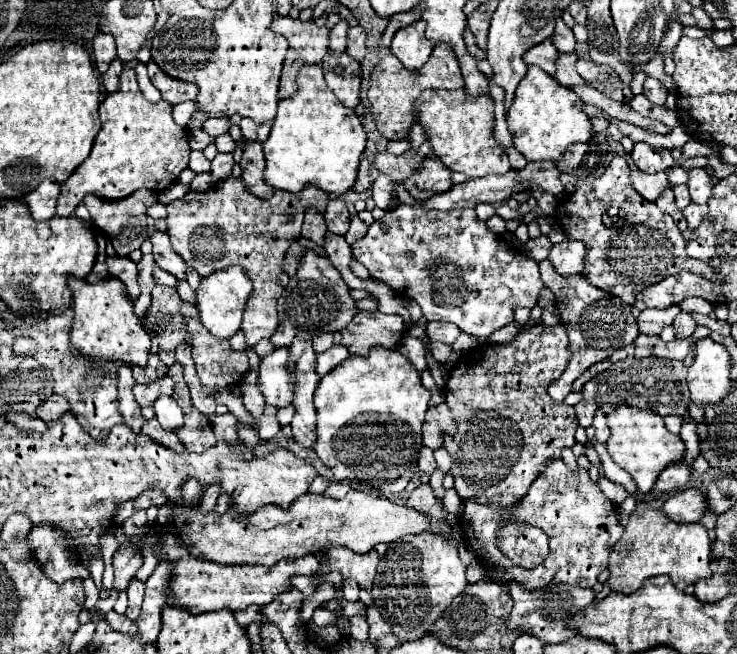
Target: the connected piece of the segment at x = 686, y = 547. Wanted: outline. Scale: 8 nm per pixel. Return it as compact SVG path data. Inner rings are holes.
M641 502L637 510L631 514L629 524L621 540L613 546L609 554L609 588L611 592L631 594L641 586L641 580L649 576L667 574L677 590L685 590L687 586L695 584L701 578L711 574L711 540L707 536L707 528L701 524L677 524L665 518L661 510L649 510Z

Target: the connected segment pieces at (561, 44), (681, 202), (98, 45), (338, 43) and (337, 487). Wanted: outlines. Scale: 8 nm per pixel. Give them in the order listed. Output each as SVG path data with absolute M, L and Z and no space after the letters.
M557 18L557 26L555 26L555 32L553 32L553 44L557 46L557 50L569 52L569 54L575 52L575 46L577 46L573 30L561 18Z
M681 184L681 186L675 186L673 188L673 194L675 194L675 202L677 202L677 206L683 210L683 208L687 208L689 204L691 204L691 198L689 198L689 188L685 186L685 184Z
M97 32L95 40L93 40L93 56L95 56L97 70L103 74L107 70L109 62L115 58L115 38L111 34Z
M339 22L337 26L333 26L331 42L329 42L329 48L333 52L343 52L345 50L345 46L347 46L347 30L349 30L347 22Z
M331 482L329 488L325 490L325 494L327 494L327 496L335 496L335 498L343 498L349 488L351 488L349 482Z

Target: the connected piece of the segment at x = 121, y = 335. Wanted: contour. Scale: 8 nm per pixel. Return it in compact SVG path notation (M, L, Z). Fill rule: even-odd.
M69 278L69 288L73 292L73 328L71 328L71 344L81 354L101 360L121 360L125 364L145 366L151 348L151 334L145 330L143 322L133 312L133 302L121 286L119 278L105 278L97 284L89 284L87 280Z

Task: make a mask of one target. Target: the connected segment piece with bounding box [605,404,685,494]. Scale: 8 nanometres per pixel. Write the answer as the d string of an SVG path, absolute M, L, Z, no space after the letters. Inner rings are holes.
M623 404L607 414L607 424L611 428L611 436L605 444L609 456L631 474L637 488L645 494L653 490L661 470L671 462L681 460L685 454L683 440L677 434L671 434L663 424L663 416L655 414L653 410L639 410Z

